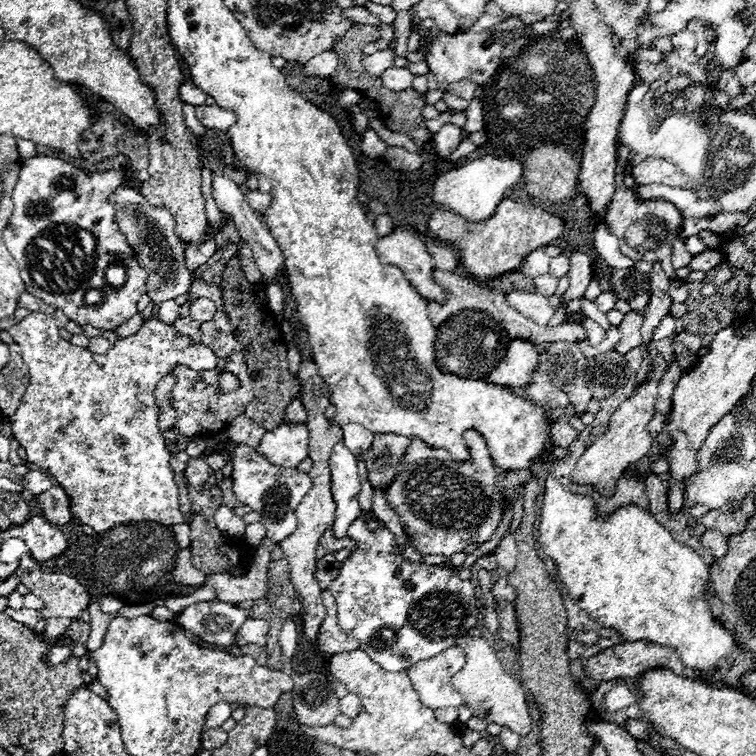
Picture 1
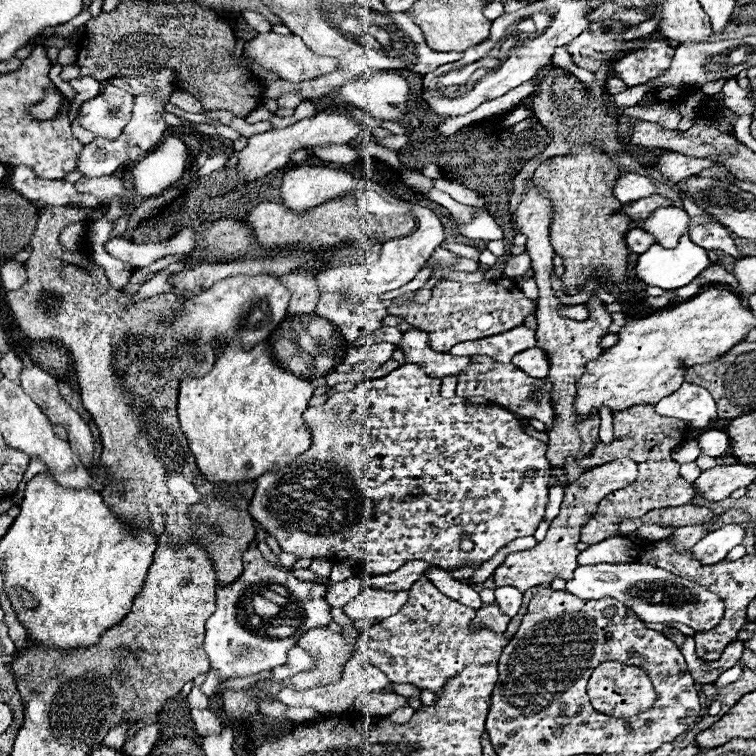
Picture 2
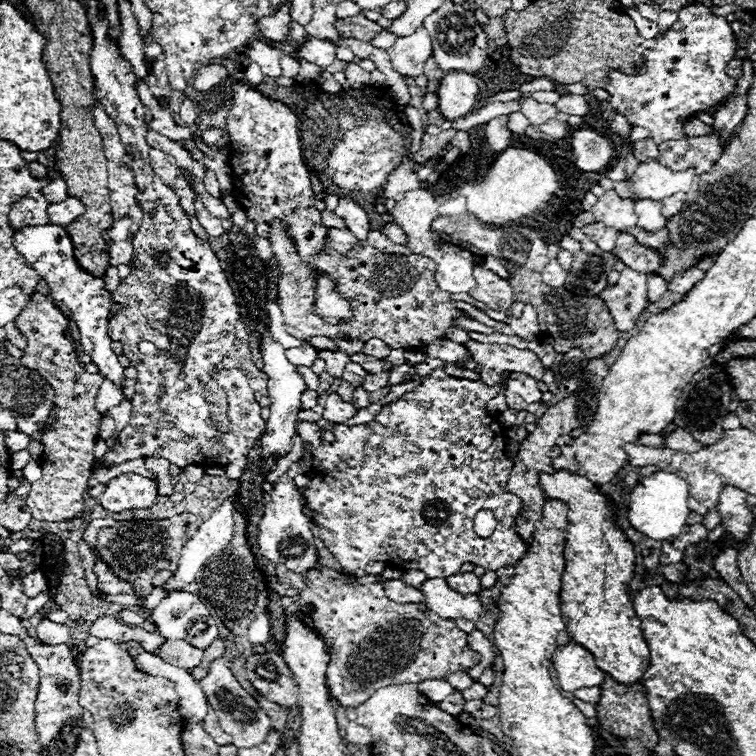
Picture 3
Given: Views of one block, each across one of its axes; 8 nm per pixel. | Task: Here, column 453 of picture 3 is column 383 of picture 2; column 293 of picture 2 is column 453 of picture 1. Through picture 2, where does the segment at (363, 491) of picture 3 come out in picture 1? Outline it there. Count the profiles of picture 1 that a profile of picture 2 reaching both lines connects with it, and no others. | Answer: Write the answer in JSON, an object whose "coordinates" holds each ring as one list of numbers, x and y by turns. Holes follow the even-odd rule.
{"coordinates":[[466,430,464,432,464,440,466,446,470,450,472,460,468,462,454,462,452,456,446,450,436,450,430,448,428,444,424,444,418,438,412,438,408,452,402,460,404,472,400,472,394,482,390,484,390,488,384,492,390,508,396,510,400,522,404,526,408,526,408,536,414,538,416,550,422,554,456,554,462,552,468,544,478,544,478,542,486,542,492,538,494,530,498,528,502,514,504,514,504,500,502,494,496,488,496,468,494,462,490,458,486,440,476,432,476,430]]}

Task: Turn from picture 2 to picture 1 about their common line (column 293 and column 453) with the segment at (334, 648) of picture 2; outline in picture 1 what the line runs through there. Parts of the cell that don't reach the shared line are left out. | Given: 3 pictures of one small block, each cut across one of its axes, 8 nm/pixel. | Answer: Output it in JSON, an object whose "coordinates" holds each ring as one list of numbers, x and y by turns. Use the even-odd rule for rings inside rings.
{"coordinates":[[464,636,458,638,458,648,466,652,464,668,452,678,454,690,458,690,464,698,464,704,484,722,494,722,498,726,506,726,512,732,526,736,532,730,532,720,528,716,528,706,524,706,524,692,518,680,514,680,506,668,498,662,496,652,484,638]]}

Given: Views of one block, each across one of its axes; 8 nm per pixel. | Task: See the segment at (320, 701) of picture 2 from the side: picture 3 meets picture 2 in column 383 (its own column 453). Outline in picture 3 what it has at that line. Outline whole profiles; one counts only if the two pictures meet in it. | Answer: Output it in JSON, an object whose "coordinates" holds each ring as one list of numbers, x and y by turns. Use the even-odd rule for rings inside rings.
{"coordinates":[[466,672,446,674,446,676,444,676,444,680,446,680,454,690,458,690,458,692,462,692,462,690,466,690,466,688,470,688,470,686,474,684,474,680,472,680]]}

